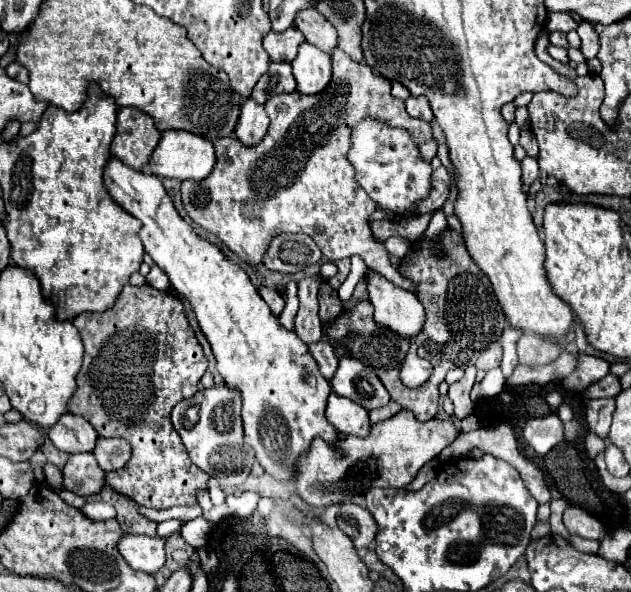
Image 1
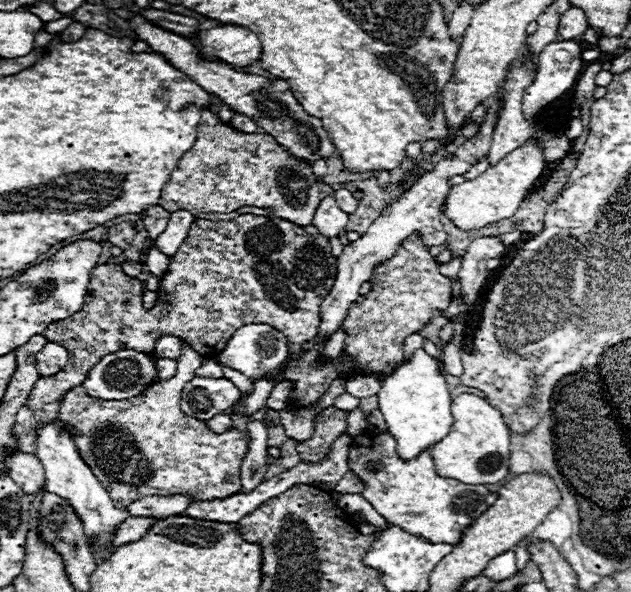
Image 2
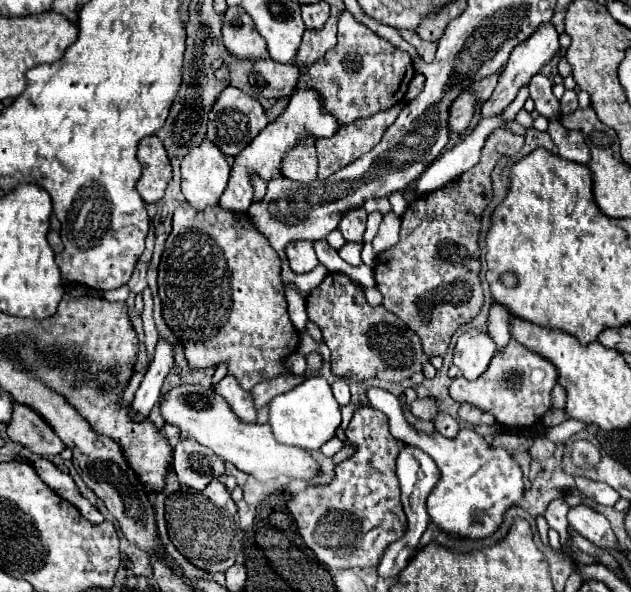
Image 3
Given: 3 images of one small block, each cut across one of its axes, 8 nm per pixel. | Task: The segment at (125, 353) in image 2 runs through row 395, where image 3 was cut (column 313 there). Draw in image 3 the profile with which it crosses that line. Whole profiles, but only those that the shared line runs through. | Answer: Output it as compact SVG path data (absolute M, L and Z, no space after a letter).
M300 88L290 96L288 106L282 110L282 114L272 120L232 162L232 172L230 172L230 180L228 186L220 198L220 206L224 210L230 212L246 212L252 204L254 198L254 186L252 186L252 178L260 178L266 184L272 180L282 178L282 160L284 156L296 148L304 138L308 136L318 136L318 138L330 138L338 132L340 122L338 118L328 112L320 100L320 92L312 90L312 88Z

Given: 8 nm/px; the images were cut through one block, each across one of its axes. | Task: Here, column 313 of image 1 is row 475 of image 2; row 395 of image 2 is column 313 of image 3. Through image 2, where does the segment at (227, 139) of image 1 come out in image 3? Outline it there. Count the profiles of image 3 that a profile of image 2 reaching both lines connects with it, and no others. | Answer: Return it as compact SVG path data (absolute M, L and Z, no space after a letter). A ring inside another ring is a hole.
M348 11L338 16L337 29L336 48L326 52L324 64L314 64L300 76L298 88L318 90L324 98L324 106L336 112L340 124L372 116L402 102L402 82L406 92L414 76L410 54L374 34L368 26L354 20L354 16ZM308 138L300 146L296 146L292 152L288 152L288 158L284 158L284 176L296 182L312 182L316 180L316 148L314 140Z

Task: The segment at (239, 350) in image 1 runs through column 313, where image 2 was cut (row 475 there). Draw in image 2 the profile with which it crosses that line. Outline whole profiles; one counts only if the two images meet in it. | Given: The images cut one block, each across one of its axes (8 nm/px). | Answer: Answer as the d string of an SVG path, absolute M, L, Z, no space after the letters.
M366 432L356 436L348 450L348 468L364 482L362 496L386 522L412 532L412 536L432 540L434 544L458 544L462 528L488 510L484 500L490 492L486 486L438 476L428 452L420 452L420 456L412 460L400 460L396 440L390 432Z

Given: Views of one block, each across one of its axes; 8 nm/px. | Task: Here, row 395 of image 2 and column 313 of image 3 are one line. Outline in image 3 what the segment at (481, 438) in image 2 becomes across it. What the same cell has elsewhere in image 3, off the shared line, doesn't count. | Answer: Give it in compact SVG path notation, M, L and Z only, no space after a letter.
M180 384L168 390L160 398L160 414L162 418L180 430L180 438L192 438L202 446L210 448L222 460L234 464L238 470L244 470L258 480L266 482L280 474L290 478L312 478L318 472L318 464L310 458L308 452L300 448L292 448L274 440L268 424L244 424L232 416L228 404L224 404L222 396L212 388L196 386L196 384Z

